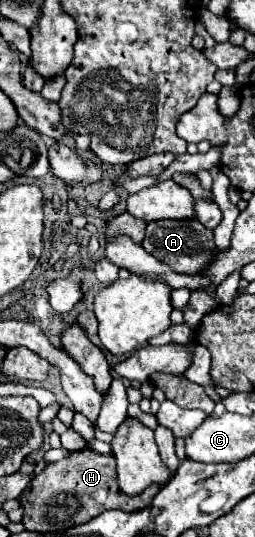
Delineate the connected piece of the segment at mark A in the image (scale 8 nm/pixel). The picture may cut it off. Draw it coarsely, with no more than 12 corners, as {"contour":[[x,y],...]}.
{"contour":[[198,218],[150,222],[142,248],[178,274],[218,256]]}

